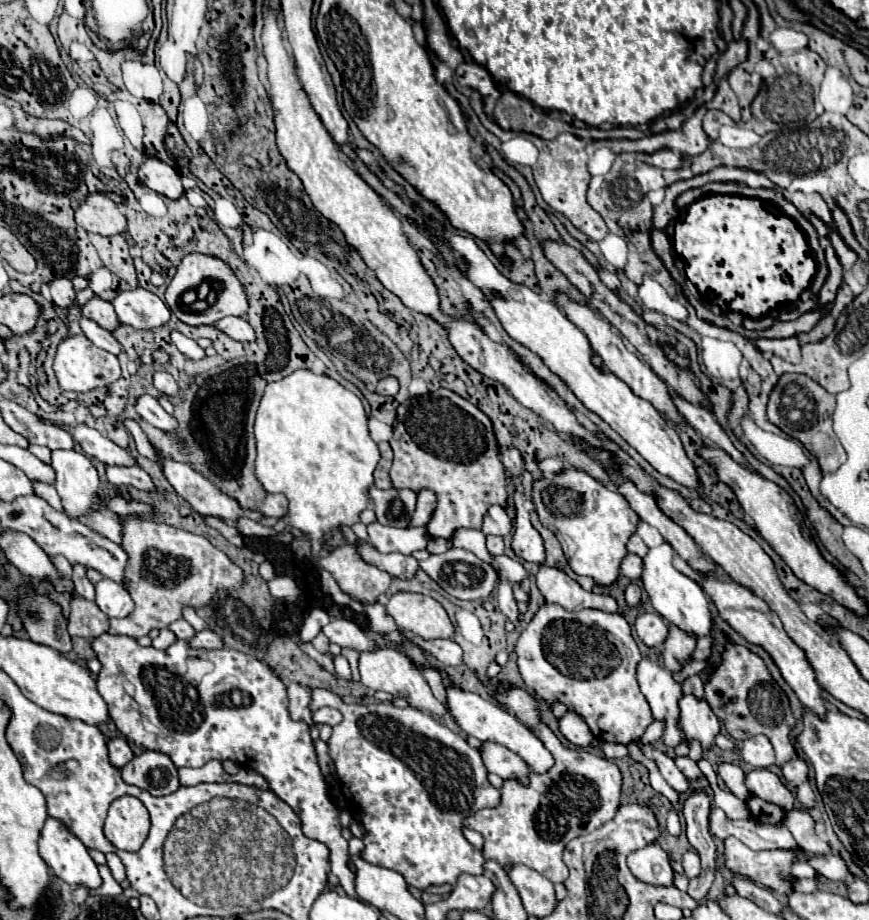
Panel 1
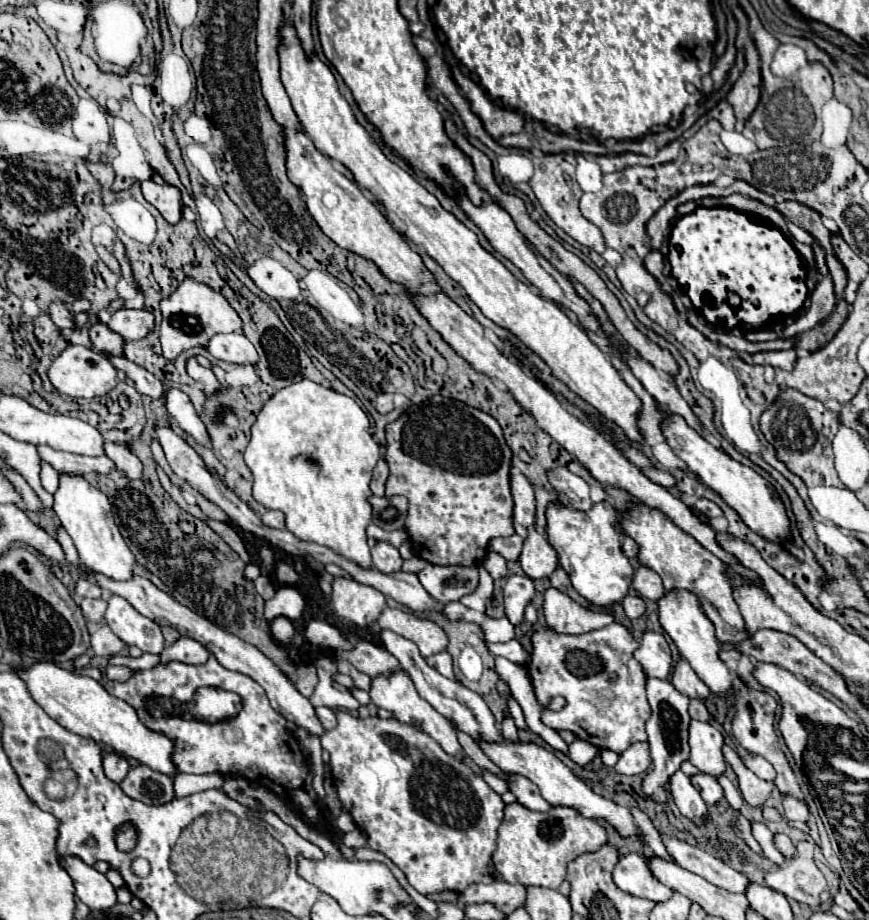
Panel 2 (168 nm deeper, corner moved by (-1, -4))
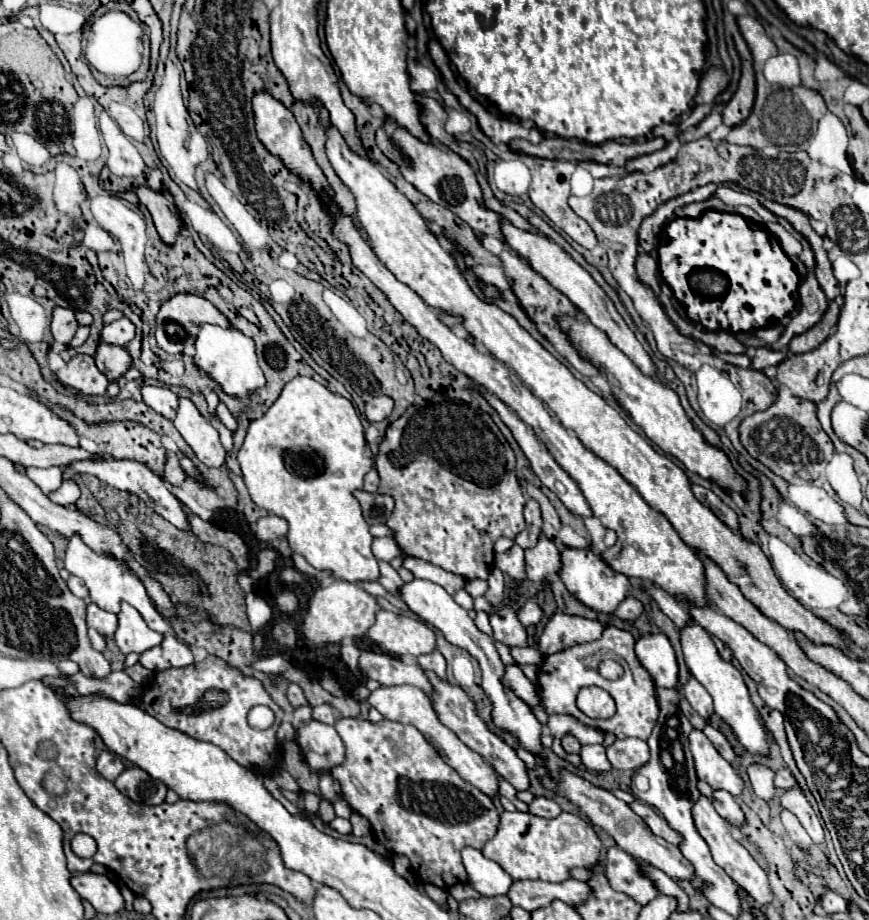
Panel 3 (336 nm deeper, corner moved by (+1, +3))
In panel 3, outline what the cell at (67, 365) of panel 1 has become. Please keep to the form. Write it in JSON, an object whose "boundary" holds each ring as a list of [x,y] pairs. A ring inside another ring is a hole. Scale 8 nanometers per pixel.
{"boundary":[[[88,355],[72,357],[68,361],[68,367],[60,369],[56,375],[64,385],[72,385],[84,395],[104,395],[108,387],[108,379],[104,379],[94,359]]]}

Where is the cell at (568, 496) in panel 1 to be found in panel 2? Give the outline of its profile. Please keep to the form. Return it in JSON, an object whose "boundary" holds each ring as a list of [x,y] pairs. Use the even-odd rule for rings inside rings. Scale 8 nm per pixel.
{"boundary":[[[606,500],[594,502],[586,512],[558,502],[550,502],[546,508],[548,542],[558,552],[558,560],[568,572],[576,592],[596,606],[612,606],[622,600],[628,594],[634,576],[634,568],[622,552],[622,532],[618,530],[618,524],[620,516]]]}

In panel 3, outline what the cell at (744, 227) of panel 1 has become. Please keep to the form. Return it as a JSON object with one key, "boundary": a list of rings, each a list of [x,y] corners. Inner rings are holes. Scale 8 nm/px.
{"boundary":[[[706,211],[698,219],[674,219],[658,237],[658,269],[662,281],[672,289],[680,305],[684,305],[686,317],[694,323],[704,325],[704,329],[708,331],[756,331],[766,327],[774,319],[786,317],[796,305],[800,279],[776,237],[766,229],[750,225],[744,217],[734,213]]]}

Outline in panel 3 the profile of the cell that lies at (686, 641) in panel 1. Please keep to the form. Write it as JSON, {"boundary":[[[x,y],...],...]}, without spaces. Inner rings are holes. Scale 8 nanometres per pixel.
{"boundary":[[[694,677],[688,679],[688,683],[682,687],[682,695],[688,699],[688,703],[694,707],[694,711],[706,719],[706,723],[710,721],[710,717],[714,715],[714,707],[712,707],[712,697],[708,695],[708,691],[704,691],[704,687],[700,687],[700,683],[696,683]]]}

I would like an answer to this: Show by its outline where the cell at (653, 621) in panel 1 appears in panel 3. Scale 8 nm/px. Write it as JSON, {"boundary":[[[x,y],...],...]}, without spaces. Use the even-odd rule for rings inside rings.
{"boundary":[[[664,633],[640,637],[636,641],[636,655],[642,667],[652,675],[656,687],[676,689],[678,663],[676,663],[674,649]]]}

